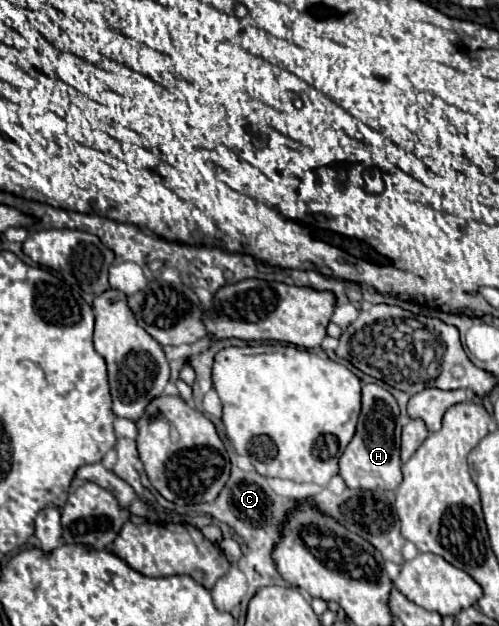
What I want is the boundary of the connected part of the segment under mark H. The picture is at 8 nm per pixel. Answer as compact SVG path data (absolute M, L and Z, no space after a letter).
M366 383L362 387L362 411L358 417L356 433L348 443L348 449L340 457L340 475L350 489L396 489L402 481L402 461L400 461L400 435L398 435L398 403L384 387L376 383Z

